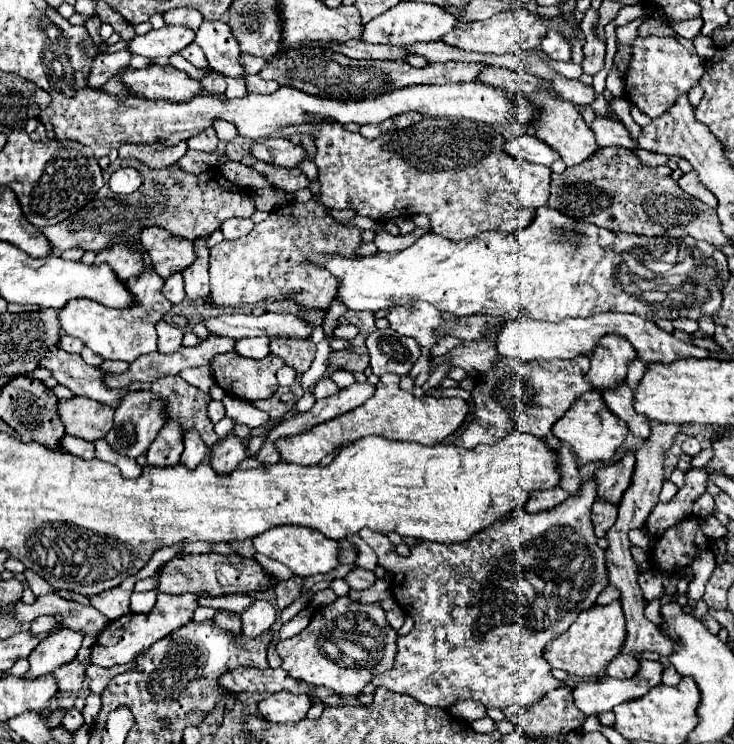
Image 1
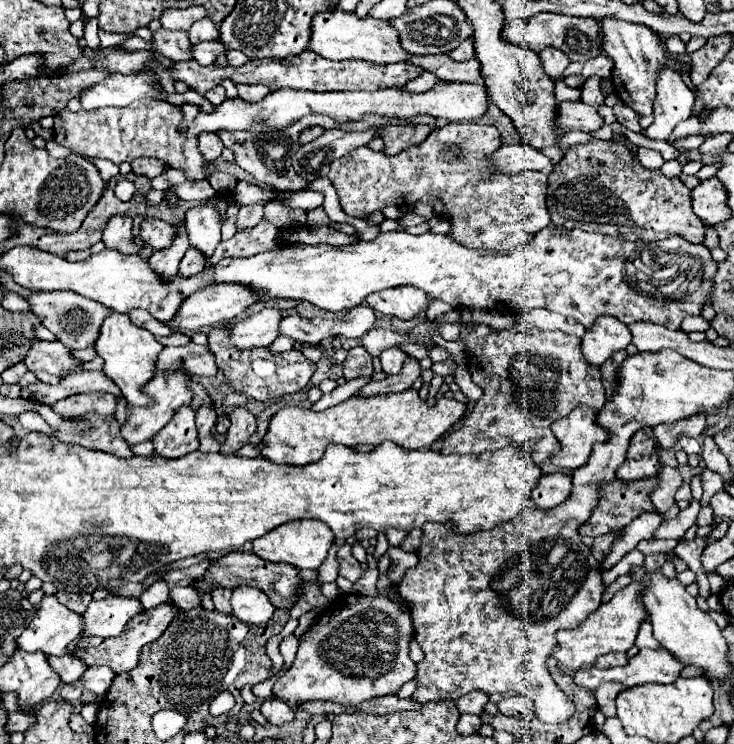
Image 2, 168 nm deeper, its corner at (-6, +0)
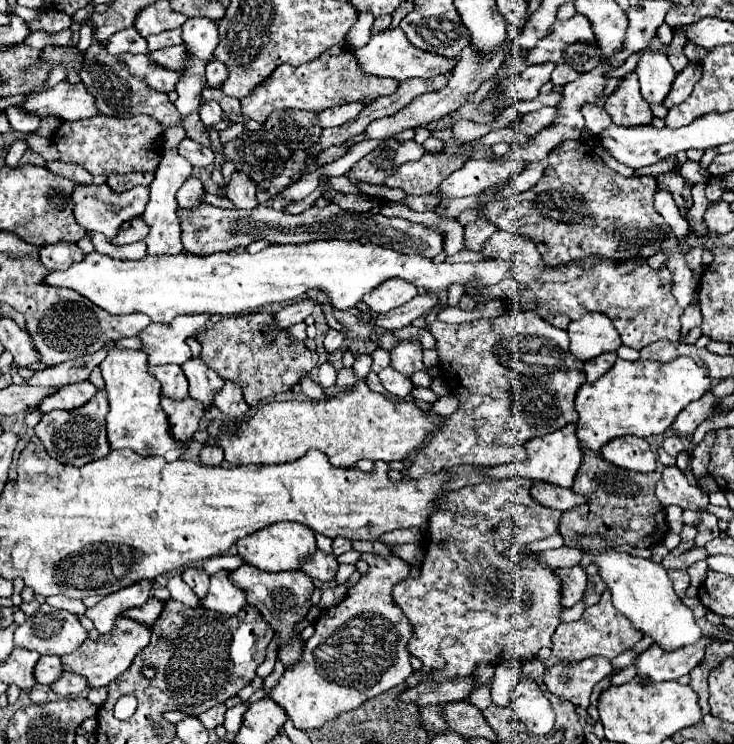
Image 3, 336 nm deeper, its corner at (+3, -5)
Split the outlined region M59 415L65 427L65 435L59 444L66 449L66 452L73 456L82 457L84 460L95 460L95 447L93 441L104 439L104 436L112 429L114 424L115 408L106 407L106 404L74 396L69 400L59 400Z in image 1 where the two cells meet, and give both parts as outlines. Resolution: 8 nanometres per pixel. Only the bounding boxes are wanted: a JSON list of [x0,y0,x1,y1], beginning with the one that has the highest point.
[[58,396,115,442],[59,434,95,460]]

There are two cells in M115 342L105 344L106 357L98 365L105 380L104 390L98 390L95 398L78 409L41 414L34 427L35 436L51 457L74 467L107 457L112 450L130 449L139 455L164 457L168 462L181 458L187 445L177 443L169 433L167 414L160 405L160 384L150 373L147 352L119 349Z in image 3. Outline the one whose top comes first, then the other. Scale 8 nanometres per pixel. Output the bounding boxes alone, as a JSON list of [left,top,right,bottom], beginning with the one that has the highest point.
[[98,340,187,462],[34,390,112,467]]

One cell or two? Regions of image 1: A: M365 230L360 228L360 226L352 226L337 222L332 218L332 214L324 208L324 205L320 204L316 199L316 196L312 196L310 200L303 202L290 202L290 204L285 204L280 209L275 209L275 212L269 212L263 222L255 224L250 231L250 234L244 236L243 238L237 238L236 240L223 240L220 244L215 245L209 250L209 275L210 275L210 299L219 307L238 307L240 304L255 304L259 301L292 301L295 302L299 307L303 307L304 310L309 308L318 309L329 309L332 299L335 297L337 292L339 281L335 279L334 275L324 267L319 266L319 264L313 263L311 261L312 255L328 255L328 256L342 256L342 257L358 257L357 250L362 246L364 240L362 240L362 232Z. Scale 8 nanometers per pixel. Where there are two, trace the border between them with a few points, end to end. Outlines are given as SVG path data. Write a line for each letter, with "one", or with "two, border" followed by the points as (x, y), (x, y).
A: one

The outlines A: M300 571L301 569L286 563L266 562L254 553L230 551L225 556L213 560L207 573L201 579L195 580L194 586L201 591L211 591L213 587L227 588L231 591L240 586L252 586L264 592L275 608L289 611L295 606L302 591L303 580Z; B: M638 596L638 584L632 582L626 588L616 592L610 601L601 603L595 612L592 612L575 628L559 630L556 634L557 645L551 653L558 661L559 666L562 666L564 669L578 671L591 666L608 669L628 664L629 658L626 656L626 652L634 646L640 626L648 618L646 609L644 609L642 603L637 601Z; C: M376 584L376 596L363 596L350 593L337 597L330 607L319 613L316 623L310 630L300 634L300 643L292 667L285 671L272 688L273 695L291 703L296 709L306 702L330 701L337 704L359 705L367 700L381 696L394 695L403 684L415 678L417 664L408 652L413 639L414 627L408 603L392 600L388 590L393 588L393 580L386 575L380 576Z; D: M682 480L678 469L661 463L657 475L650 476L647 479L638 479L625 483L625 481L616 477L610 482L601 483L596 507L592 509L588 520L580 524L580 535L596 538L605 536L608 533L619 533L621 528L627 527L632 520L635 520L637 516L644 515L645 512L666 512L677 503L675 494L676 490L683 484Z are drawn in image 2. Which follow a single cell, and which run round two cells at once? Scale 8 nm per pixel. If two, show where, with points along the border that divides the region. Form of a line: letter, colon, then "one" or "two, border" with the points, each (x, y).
A: one
B: two, border (625, 653), (604, 653), (593, 663), (594, 665)
C: one
D: two, border (657, 475), (656, 486), (650, 494), (653, 506), (657, 510)

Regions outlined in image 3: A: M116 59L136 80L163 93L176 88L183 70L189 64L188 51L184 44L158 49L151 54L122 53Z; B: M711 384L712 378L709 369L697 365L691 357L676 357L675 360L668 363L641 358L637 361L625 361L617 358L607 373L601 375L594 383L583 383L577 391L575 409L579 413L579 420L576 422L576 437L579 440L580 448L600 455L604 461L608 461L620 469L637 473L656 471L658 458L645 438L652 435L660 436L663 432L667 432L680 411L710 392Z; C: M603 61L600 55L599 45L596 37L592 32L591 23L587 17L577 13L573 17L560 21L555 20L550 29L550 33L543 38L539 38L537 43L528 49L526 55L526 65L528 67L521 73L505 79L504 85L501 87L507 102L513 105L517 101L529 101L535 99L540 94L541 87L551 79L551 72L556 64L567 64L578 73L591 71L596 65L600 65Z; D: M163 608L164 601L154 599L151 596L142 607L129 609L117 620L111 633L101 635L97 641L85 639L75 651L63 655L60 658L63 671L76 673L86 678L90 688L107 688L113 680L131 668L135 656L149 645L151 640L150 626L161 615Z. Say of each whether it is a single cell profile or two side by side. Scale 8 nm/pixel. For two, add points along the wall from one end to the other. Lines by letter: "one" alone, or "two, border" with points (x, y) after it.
A: two, border (150, 54), (150, 57), (159, 64), (182, 71)
B: two, border (644, 438), (633, 434), (617, 436), (612, 438), (600, 450), (600, 454)
C: two, border (555, 64), (547, 61), (528, 66)
D: two, border (122, 616), (133, 618), (149, 626)

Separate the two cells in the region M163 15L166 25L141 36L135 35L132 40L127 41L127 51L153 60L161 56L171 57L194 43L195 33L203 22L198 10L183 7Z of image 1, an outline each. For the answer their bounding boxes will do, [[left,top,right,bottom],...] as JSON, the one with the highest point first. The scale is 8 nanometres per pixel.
[[163,8,203,33],[127,25,195,60]]

